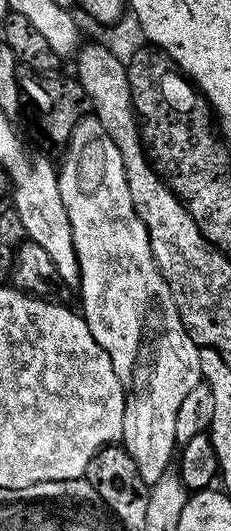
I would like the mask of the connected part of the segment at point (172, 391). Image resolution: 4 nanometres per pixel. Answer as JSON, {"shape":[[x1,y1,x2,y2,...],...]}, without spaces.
{"shape":[[94,117,80,119,73,129,71,140,65,145,63,164,58,164,61,201,69,213,69,225,73,229,73,249,79,262,77,294,83,302,81,314,89,325,89,333,109,353,113,369,125,393,125,421,121,446,133,457,141,481,156,483,172,466,177,455,177,409,181,401,200,383,198,343,189,337,177,313,175,299,171,295,165,277,159,272,149,245,149,237,137,209,133,209,133,197,129,197,129,181,125,181,125,165,117,145,113,145,109,133,101,129,101,121]]}

